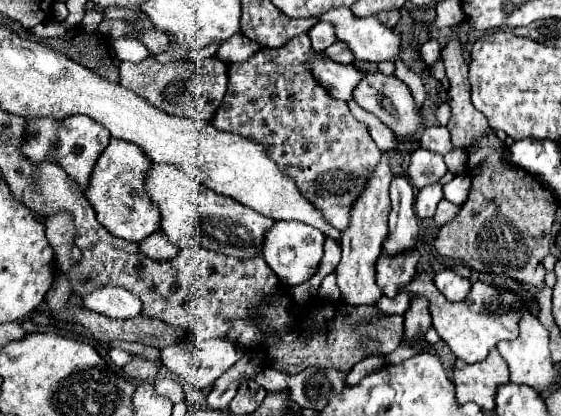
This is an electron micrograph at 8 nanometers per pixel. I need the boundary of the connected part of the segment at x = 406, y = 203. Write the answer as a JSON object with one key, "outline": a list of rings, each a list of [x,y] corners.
{"outline":[[[416,145],[396,147],[394,167],[398,167],[398,179],[394,179],[390,187],[390,199],[392,199],[392,213],[388,219],[390,231],[388,231],[386,243],[382,245],[388,253],[410,249],[416,245],[416,239],[418,239],[418,219],[414,215],[414,191],[408,179],[404,179],[404,169],[402,169],[404,155],[414,149]]]}

